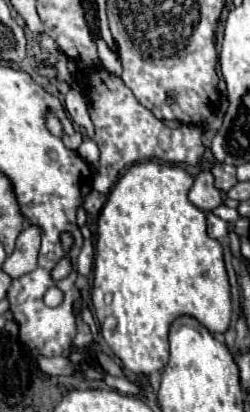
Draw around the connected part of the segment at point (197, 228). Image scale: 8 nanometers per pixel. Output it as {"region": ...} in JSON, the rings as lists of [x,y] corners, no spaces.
{"region":[[[143,161],[143,163],[135,163],[133,167],[129,167],[121,179],[115,183],[115,187],[109,193],[107,205],[103,207],[101,215],[99,215],[99,229],[97,229],[97,243],[95,243],[95,261],[93,261],[93,305],[97,311],[97,321],[101,327],[101,337],[103,341],[109,345],[109,349],[121,359],[123,367],[127,371],[133,371],[137,375],[151,375],[161,371],[167,365],[169,359],[169,343],[167,343],[167,333],[171,323],[181,317],[181,315],[189,315],[193,319],[197,319],[203,327],[207,327],[209,333],[217,335],[217,333],[225,333],[227,327],[231,323],[231,287],[229,287],[229,279],[227,279],[227,271],[225,271],[225,263],[223,263],[223,249],[219,245],[219,241],[211,239],[207,235],[207,221],[205,221],[205,213],[197,207],[193,207],[187,199],[187,193],[193,185],[193,179],[189,177],[189,173],[177,165],[167,165],[167,163],[157,163],[157,161]]]}

